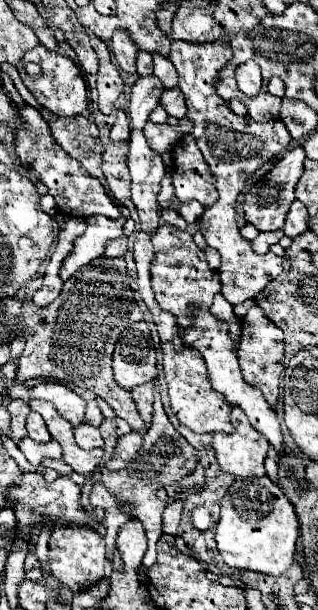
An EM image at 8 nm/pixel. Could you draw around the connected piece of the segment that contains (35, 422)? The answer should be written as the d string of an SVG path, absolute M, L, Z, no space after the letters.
M31 412L27 416L27 436L33 438L35 442L49 442L51 440L51 434L45 426L45 420L37 412Z

